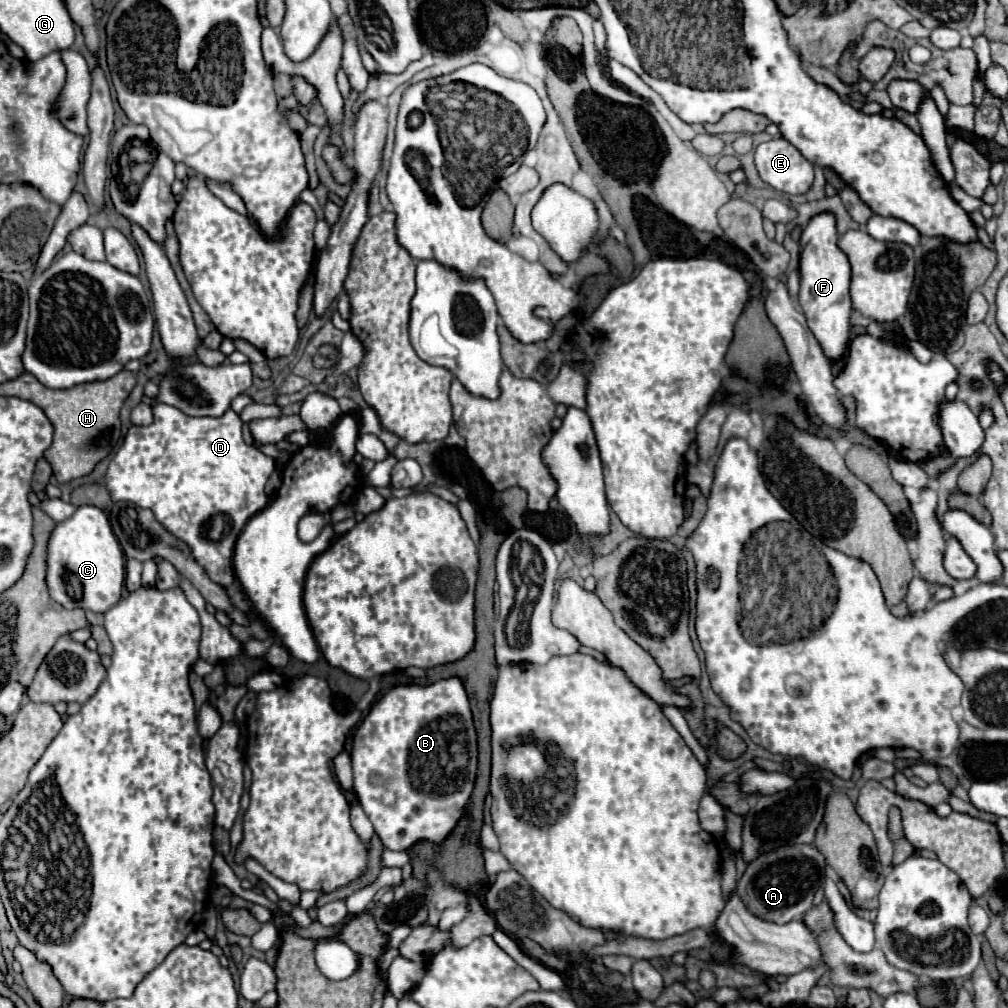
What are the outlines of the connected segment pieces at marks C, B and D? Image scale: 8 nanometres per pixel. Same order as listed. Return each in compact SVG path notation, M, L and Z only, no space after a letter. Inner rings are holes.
M82 505L78 511L58 523L48 541L48 571L46 583L54 601L66 609L90 609L106 613L122 597L124 585L124 553L114 537L108 517L92 505Z
M450 677L426 687L400 685L390 689L372 705L370 713L356 729L350 757L354 769L354 791L386 849L406 851L418 841L430 841L436 845L442 843L464 813L464 807L474 789L478 765L476 731L472 725L468 695L462 681L458 677ZM372 773L390 777L390 783L372 785Z
M156 403L152 407L154 423L148 427L132 425L124 437L124 443L116 457L108 465L106 487L114 501L132 501L144 509L150 509L156 519L174 533L180 541L190 545L198 565L210 573L210 579L224 589L234 585L232 555L234 545L244 529L246 521L260 513L268 505L264 491L268 477L274 473L276 461L256 447L244 443L242 421L234 411L226 411L222 417L190 417L172 405Z

